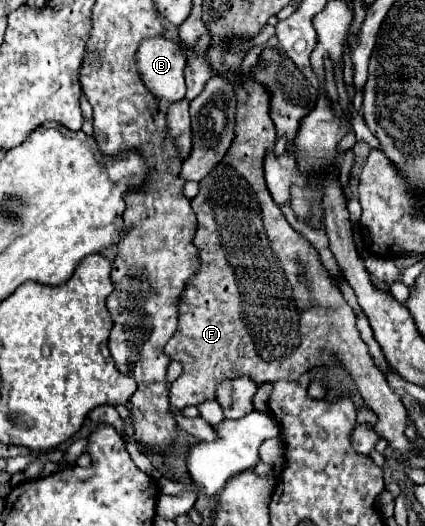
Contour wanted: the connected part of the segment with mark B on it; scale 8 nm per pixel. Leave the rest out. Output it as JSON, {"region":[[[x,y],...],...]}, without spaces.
{"region":[[[163,36],[141,40],[141,44],[135,52],[135,60],[137,60],[137,68],[139,68],[139,74],[141,74],[141,80],[147,88],[147,92],[151,92],[153,98],[161,106],[183,100],[183,96],[185,96],[185,78],[183,78],[185,56],[183,56],[183,50],[177,42],[171,42]]]}

